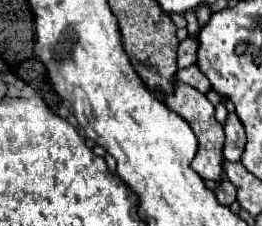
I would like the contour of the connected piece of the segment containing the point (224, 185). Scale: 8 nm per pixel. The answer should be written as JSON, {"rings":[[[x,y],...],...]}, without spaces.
{"rings":[[[222,179],[214,193],[216,193],[216,199],[218,199],[220,205],[228,207],[228,205],[232,205],[236,201],[236,189],[234,189],[234,185],[228,179]]]}

